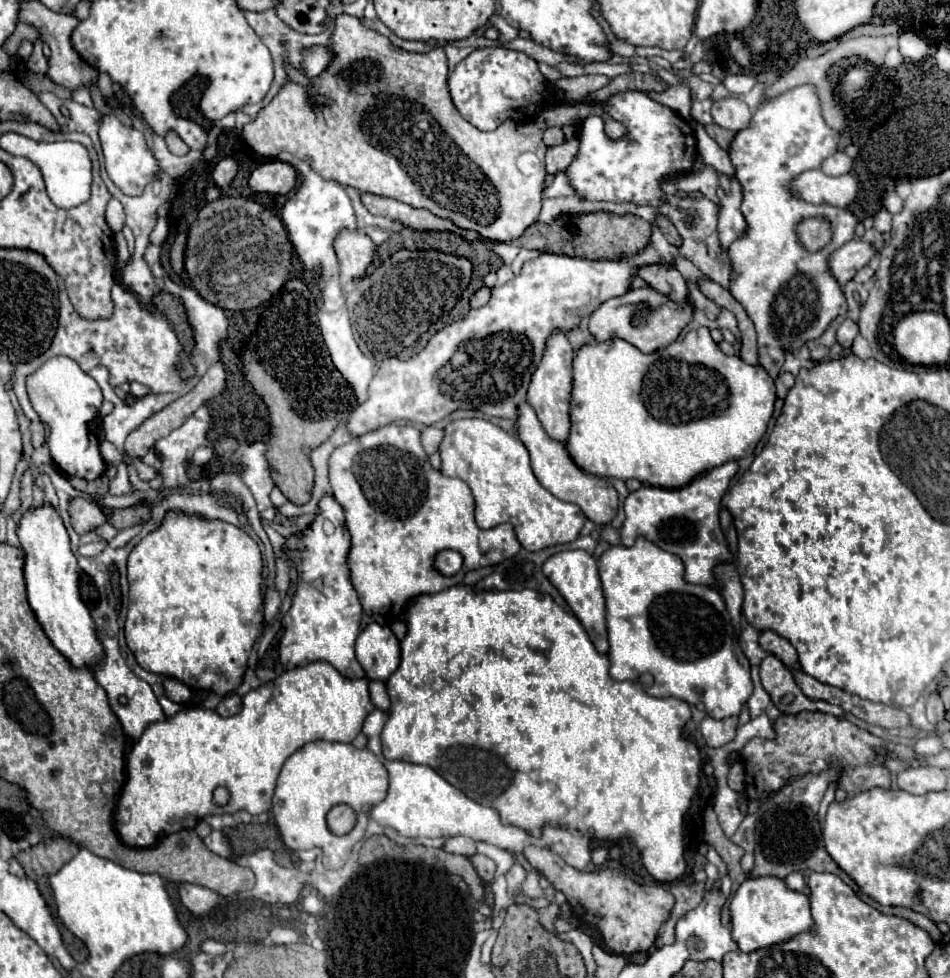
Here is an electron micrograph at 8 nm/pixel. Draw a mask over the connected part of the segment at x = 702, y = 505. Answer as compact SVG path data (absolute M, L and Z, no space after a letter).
M726 462L694 478L690 484L682 488L668 490L668 488L642 486L640 490L630 492L628 498L624 500L626 518L620 528L622 544L632 546L640 534L650 542L658 544L660 548L682 558L686 566L686 582L716 586L716 582L712 580L714 566L718 562L732 560L732 554L726 546L726 538L720 530L720 520L718 520L720 498L728 490L728 484L736 472L738 472L738 464Z

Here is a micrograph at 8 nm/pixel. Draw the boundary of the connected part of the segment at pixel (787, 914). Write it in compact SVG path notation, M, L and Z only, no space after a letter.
M758 876L744 880L730 900L730 918L732 938L742 952L754 952L758 948L784 942L812 928L808 896L790 890L786 882L776 876Z

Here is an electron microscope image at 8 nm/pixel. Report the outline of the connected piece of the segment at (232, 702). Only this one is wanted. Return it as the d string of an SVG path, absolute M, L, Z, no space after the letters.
M230 694L230 696L224 696L224 700L218 704L216 712L220 716L232 716L240 710L240 706L242 706L242 698L236 696L236 694Z

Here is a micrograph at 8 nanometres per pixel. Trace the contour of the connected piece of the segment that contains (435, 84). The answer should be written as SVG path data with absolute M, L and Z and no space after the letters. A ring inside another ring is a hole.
M340 14L336 16L334 20L334 32L330 36L330 44L328 48L332 50L332 54L336 54L336 58L332 58L332 66L328 66L328 70L324 70L324 74L320 74L320 78L316 78L316 82L308 82L308 76L304 74L304 70L300 68L294 68L292 64L286 62L286 72L288 72L288 82L278 90L278 94L272 98L270 104L266 104L258 114L256 118L252 118L252 122L244 124L242 128L241 137L244 142L253 149L253 151L265 159L275 159L278 152L286 150L290 154L294 154L296 158L302 158L302 160L308 160L310 166L324 178L328 180L334 180L342 186L352 186L360 192L372 192L372 194L378 194L378 196L386 196L386 198L394 198L398 202L404 202L404 204L410 204L412 208L426 208L430 210L432 214L436 216L442 216L442 218L450 218L454 220L456 226L460 228L468 228L468 230L476 230L478 234L482 234L484 238L488 240L494 240L494 242L508 242L508 240L516 240L530 224L536 222L538 214L540 214L540 208L542 208L542 190L544 190L544 178L546 178L546 168L544 168L544 152L546 152L546 146L542 142L542 134L546 130L546 126L566 126L566 124L580 124L584 118L588 118L590 114L600 114L606 122L606 134L608 138L616 140L616 138L626 138L628 136L628 130L624 126L616 126L616 122L608 116L608 102L596 102L596 104L560 104L560 106L550 106L546 108L538 118L536 122L530 122L530 124L516 124L512 120L506 120L504 124L500 124L496 130L492 132L482 132L478 128L474 128L470 122L466 122L452 98L450 98L450 92L448 92L448 62L444 66L444 50L442 48L436 48L436 50L430 50L426 54L414 54L414 52L404 52L396 46L392 46L392 42L372 30L372 28L366 28L362 24L362 20L358 20L356 16L348 16L348 14ZM308 86L312 86L312 90L316 90L318 94L324 94L324 98L328 98L328 106L308 106ZM458 172L460 172L460 204L458 204Z

